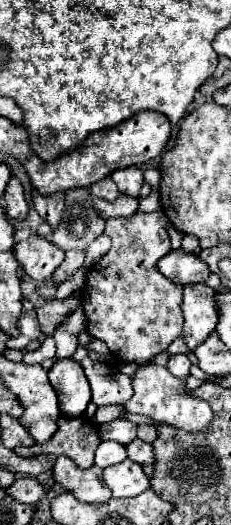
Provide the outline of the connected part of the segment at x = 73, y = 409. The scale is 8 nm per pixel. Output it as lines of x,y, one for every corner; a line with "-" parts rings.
73,358
55,360
53,368
49,370
49,382
57,390
63,416
77,418
85,414
87,404
91,402
91,386
79,362

